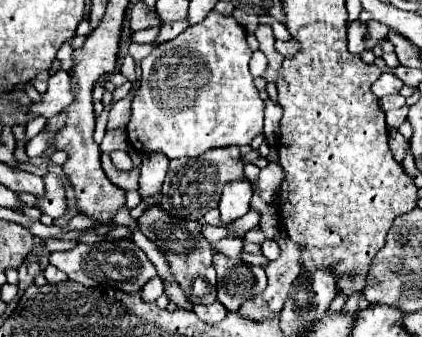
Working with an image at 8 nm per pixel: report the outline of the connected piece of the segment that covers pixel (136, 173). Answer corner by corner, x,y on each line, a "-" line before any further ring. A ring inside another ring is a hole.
135,150
130,152
130,156
133,161
133,169
132,171
128,171
128,173
124,173
124,171
120,171
120,169
116,169
114,165
112,165
112,161
110,161
110,155
102,155
102,169
104,169
104,173
106,173
106,177
116,185
116,187
120,187
120,189
124,189
124,191
136,191
138,189
138,179
140,176
140,169
142,159
140,153

